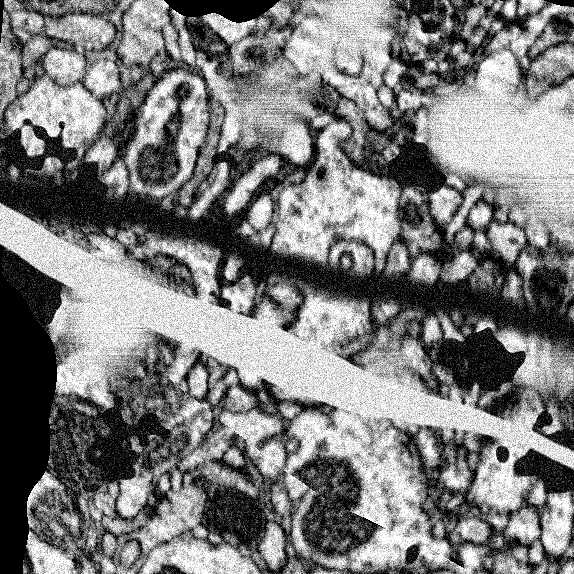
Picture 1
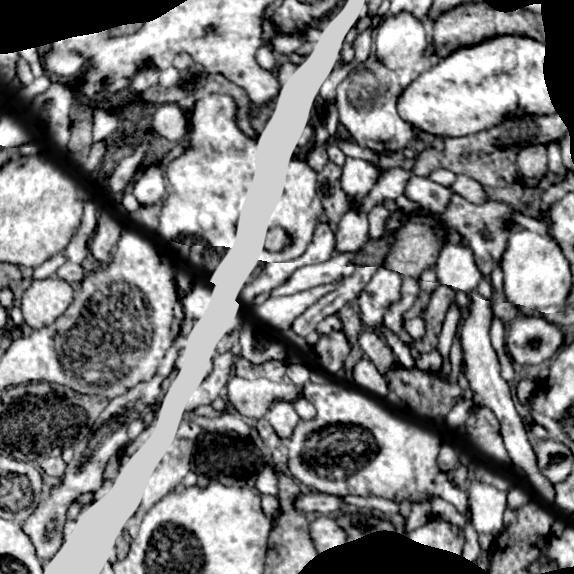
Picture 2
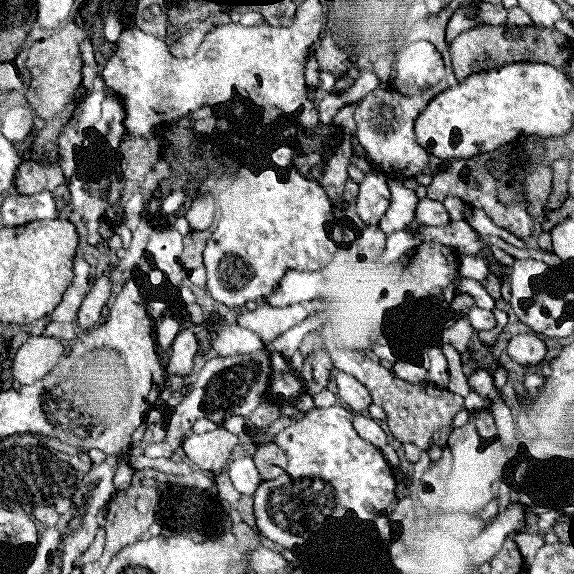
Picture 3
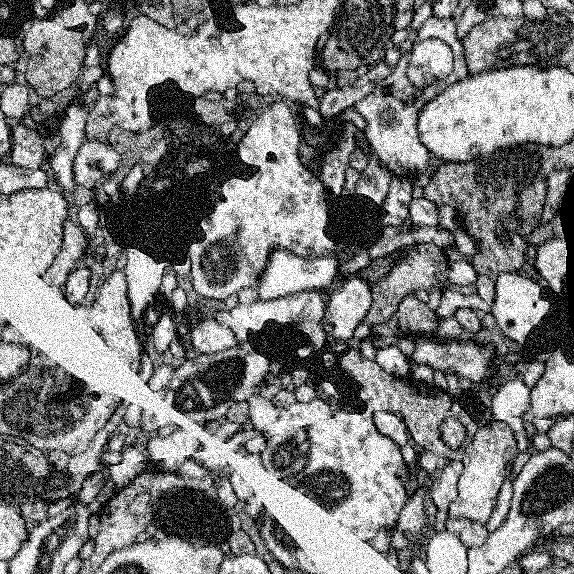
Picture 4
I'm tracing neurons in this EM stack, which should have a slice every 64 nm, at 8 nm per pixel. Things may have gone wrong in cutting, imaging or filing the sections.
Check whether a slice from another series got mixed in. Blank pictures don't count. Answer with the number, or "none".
none

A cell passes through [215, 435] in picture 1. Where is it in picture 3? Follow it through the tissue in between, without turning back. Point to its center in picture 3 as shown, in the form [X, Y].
[227, 386]

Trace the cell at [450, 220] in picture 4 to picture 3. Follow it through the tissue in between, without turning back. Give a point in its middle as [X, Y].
[456, 208]

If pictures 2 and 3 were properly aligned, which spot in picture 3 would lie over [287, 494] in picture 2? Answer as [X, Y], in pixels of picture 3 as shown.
[252, 550]

